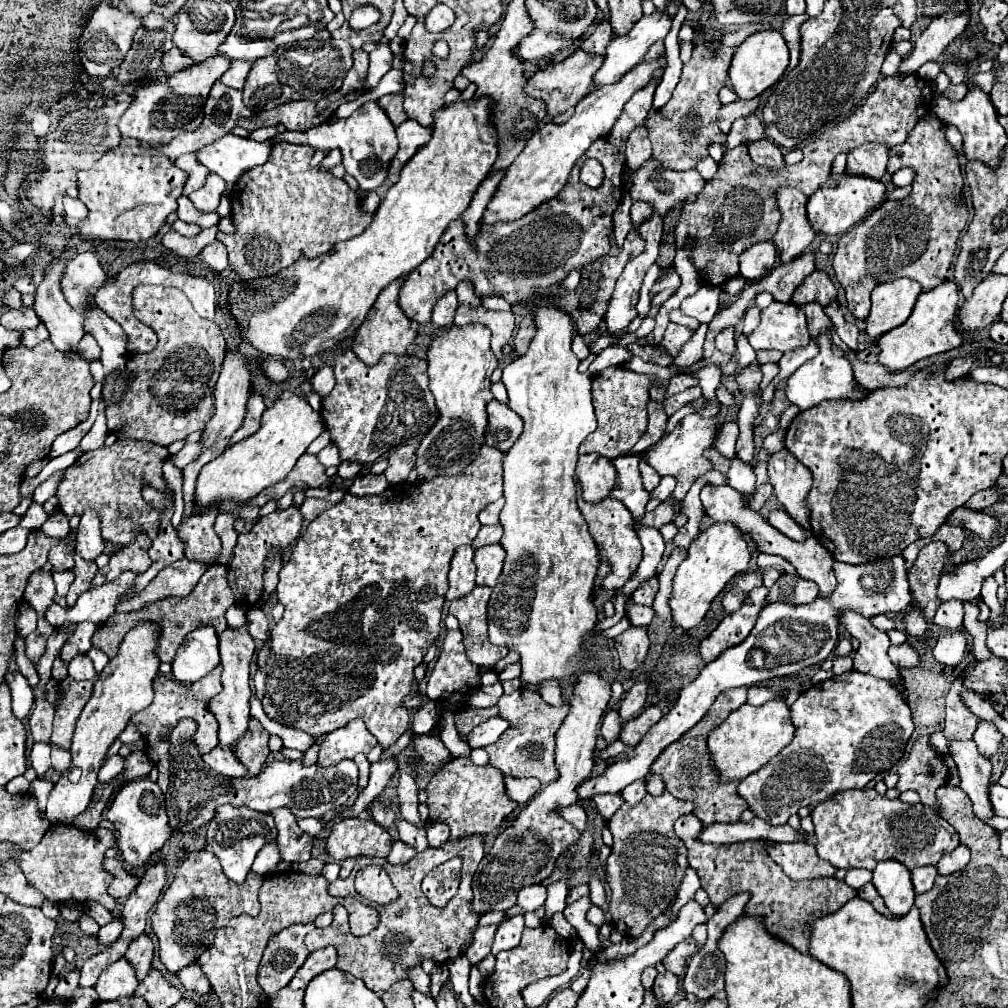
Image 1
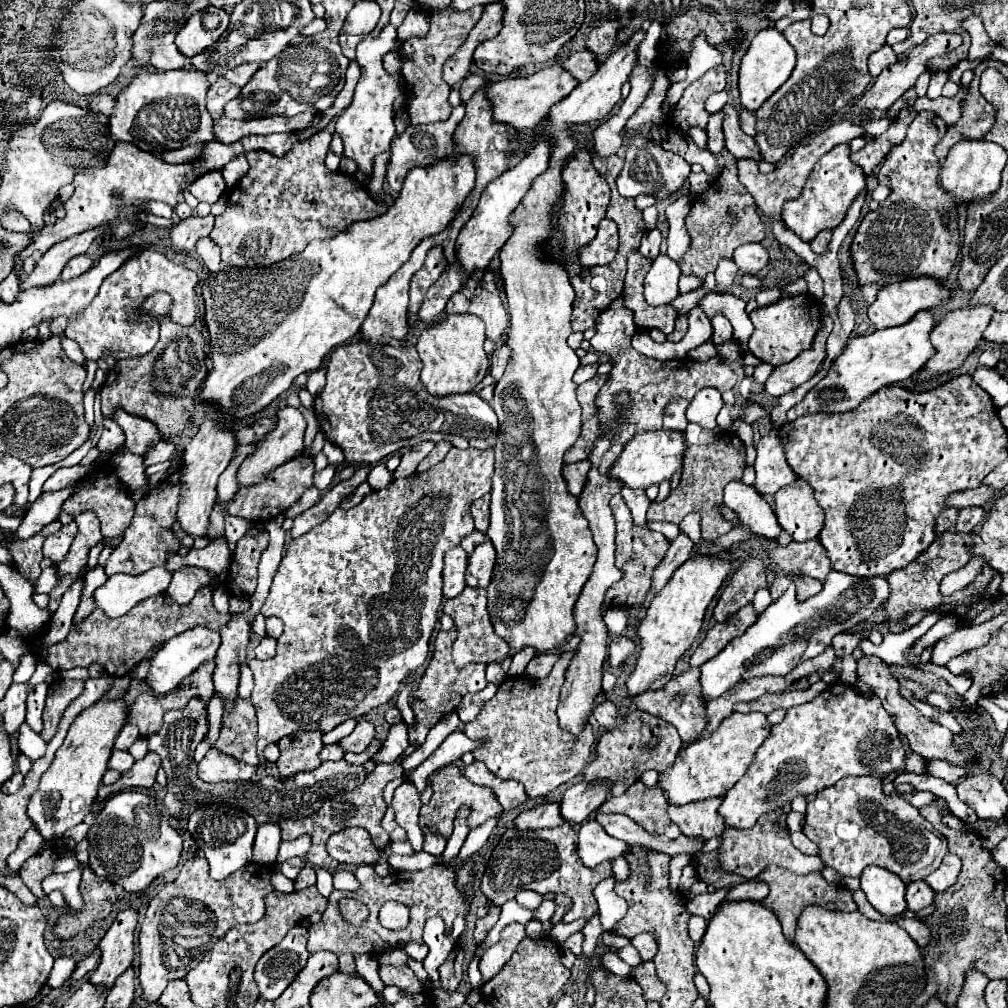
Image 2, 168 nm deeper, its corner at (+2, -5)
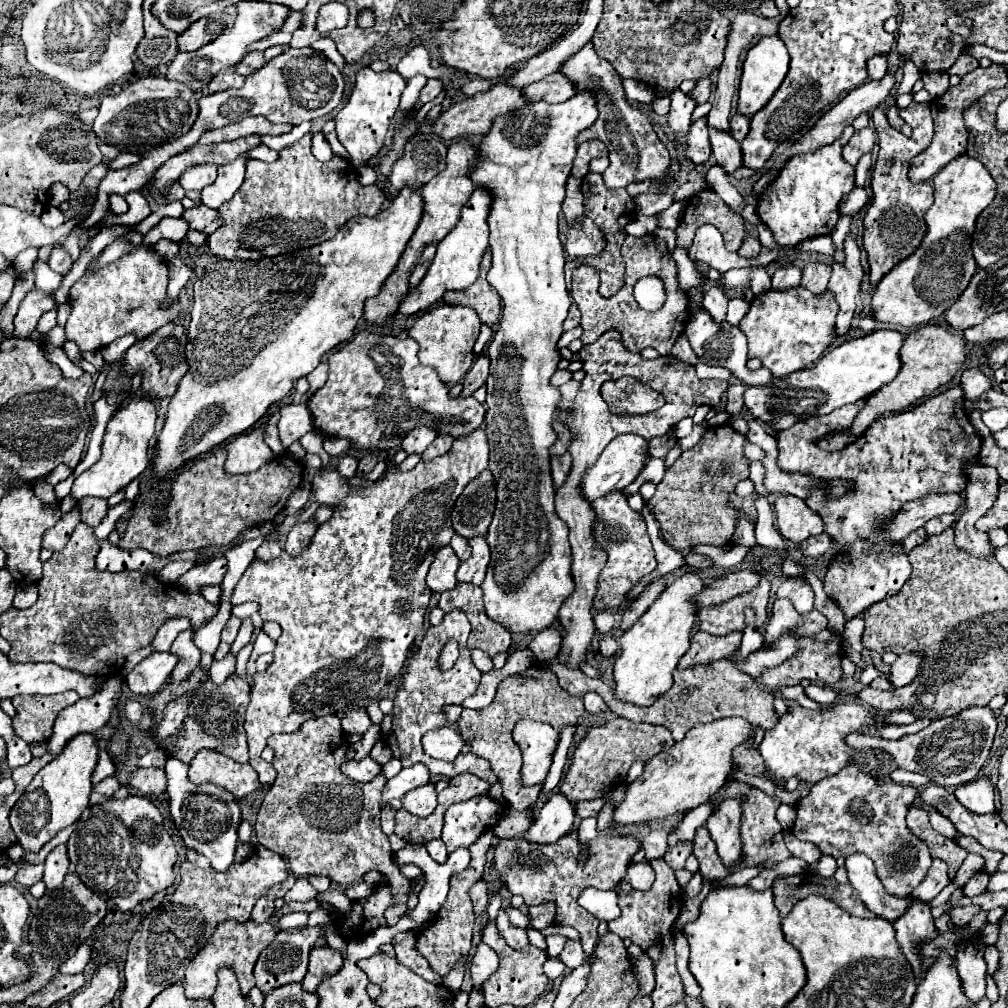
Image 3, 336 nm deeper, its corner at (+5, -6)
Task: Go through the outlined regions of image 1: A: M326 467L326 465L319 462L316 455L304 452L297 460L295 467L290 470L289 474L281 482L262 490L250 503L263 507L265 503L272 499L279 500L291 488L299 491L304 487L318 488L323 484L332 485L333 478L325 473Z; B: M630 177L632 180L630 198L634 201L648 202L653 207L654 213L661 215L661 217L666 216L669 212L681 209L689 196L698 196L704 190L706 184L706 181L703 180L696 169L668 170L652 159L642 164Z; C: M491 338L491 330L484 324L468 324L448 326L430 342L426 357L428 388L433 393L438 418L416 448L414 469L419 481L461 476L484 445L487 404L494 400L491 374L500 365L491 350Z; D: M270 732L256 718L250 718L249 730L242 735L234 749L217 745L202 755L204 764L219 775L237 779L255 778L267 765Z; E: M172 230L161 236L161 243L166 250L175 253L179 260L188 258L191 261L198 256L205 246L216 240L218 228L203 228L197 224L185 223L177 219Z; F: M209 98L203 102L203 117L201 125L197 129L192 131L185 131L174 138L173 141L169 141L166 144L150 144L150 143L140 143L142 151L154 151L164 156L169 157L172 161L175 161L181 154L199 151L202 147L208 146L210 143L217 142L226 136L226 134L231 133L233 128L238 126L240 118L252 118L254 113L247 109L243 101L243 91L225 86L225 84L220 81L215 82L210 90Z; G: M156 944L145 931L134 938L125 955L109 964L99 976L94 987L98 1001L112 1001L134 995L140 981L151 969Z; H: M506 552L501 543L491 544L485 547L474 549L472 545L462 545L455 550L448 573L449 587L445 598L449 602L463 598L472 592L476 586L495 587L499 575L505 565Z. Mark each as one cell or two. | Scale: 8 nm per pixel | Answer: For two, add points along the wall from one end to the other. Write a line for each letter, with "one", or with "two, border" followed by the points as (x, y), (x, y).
A: one
B: one
C: one
D: two, border (234, 749), (234, 755), (246, 770), (246, 776)
E: two, border (201, 228), (192, 237), (186, 237), (172, 229)
F: one
G: two, border (125, 955), (133, 968), (140, 980)
H: two, border (474, 549), (473, 564), (476, 567), (475, 581), (477, 585)

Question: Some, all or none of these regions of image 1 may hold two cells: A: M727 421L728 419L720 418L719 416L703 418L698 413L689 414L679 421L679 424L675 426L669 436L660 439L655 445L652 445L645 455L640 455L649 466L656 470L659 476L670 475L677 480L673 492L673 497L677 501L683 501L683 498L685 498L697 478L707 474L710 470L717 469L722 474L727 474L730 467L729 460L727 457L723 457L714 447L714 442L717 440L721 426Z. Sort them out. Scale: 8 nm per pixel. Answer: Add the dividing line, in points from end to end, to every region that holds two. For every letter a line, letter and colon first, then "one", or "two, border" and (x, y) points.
A: two, border (713, 448), (708, 449), (704, 455), (714, 468)

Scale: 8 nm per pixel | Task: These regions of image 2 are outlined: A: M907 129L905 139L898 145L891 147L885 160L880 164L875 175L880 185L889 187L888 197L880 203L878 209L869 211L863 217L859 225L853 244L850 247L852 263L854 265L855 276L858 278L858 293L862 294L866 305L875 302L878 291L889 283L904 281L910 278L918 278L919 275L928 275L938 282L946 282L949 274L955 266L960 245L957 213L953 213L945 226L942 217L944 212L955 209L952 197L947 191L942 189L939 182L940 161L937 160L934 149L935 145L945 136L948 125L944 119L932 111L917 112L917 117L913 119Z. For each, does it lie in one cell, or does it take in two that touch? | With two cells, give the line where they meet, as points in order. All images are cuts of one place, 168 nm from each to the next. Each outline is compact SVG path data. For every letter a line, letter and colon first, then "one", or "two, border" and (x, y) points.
A: one

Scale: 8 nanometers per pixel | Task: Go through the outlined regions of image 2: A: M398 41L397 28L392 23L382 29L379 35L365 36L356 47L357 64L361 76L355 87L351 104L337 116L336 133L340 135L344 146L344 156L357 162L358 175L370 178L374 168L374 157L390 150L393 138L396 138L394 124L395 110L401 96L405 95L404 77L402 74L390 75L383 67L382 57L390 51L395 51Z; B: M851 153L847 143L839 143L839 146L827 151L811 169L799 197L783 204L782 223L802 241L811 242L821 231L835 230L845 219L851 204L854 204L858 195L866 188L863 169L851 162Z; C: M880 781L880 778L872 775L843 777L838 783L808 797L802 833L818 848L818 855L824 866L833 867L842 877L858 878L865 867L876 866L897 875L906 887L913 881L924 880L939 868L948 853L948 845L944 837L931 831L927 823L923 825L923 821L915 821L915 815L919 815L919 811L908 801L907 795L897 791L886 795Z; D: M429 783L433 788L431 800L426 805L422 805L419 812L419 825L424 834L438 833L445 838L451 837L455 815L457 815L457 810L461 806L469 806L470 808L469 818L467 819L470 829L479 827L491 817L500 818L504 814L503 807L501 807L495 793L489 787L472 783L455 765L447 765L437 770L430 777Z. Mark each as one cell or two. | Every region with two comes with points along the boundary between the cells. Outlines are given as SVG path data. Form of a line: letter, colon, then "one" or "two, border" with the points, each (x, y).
A: one
B: one
C: one
D: one

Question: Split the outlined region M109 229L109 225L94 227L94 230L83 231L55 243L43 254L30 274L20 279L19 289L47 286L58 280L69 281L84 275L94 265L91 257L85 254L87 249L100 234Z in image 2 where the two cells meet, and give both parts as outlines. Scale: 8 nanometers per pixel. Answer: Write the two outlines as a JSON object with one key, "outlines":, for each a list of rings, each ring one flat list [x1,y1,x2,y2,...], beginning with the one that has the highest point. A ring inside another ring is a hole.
{"outlines":[[[109,225,94,227,94,230,83,231,55,243,43,254,30,274,20,279,19,289,26,290,30,287,47,286,58,282,66,263,79,254,85,254,92,242,109,229]],[[79,254,66,263,60,280,69,281,69,279,78,278,80,275,84,275,85,271,90,271,93,265,94,262,89,255]]]}

